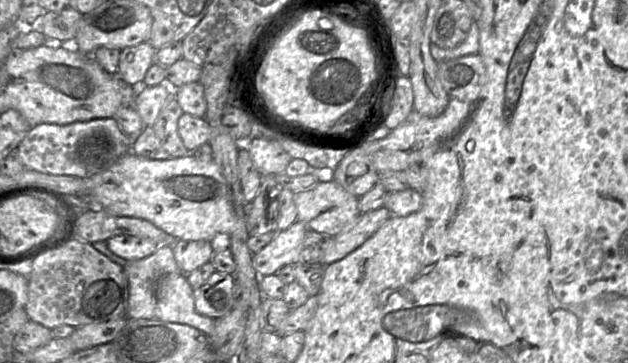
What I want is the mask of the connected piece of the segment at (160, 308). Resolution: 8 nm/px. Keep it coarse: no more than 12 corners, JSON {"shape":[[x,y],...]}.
{"shape":[[186,274],[156,285],[155,319],[210,336],[215,319],[196,311]]}

